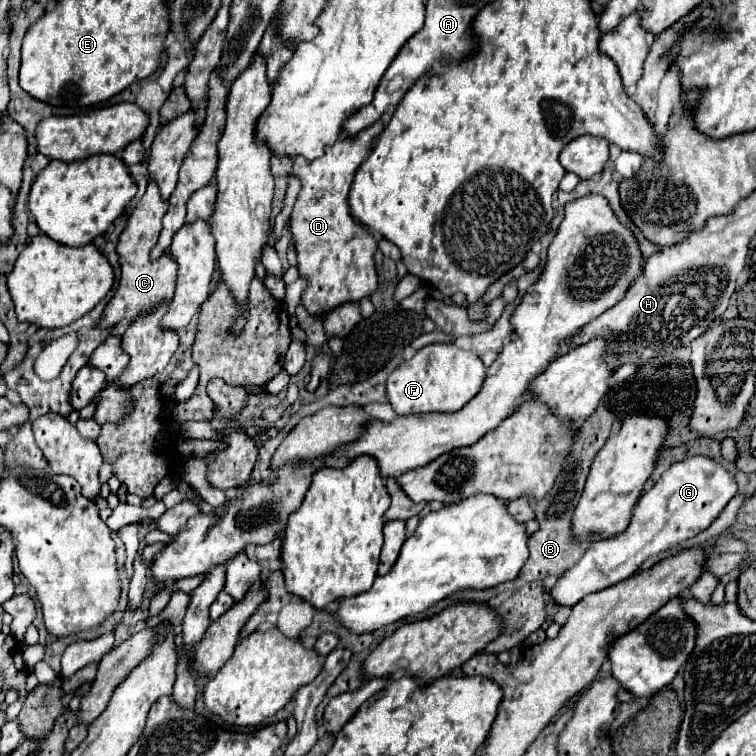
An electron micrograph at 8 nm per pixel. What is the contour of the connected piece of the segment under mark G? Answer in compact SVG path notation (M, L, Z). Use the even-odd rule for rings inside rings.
M693 455L673 463L661 475L661 479L637 501L629 527L619 535L595 541L577 565L557 579L555 587L551 589L553 599L559 605L573 607L585 595L603 591L629 579L649 557L665 553L671 547L677 547L705 531L735 493L735 477L723 465L705 455Z

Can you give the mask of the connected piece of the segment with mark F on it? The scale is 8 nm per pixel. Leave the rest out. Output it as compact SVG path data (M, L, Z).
M437 343L419 349L409 361L401 363L387 377L387 395L397 415L457 411L465 407L483 387L487 367L475 351L459 349L453 343Z

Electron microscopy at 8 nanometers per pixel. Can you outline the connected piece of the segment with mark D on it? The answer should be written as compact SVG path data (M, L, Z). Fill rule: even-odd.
M379 119L357 135L325 147L325 155L317 161L307 161L305 157L297 157L293 161L293 173L301 181L301 191L291 213L291 231L297 245L299 273L309 279L309 285L303 291L303 303L313 315L327 313L327 309L333 309L345 301L359 301L369 297L377 289L373 261L377 241L351 215L347 197L353 173L369 155L371 143L383 131L383 127L385 121Z

